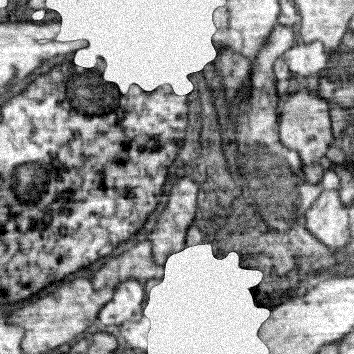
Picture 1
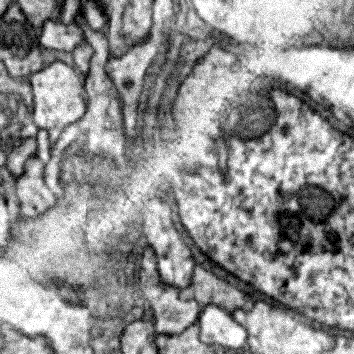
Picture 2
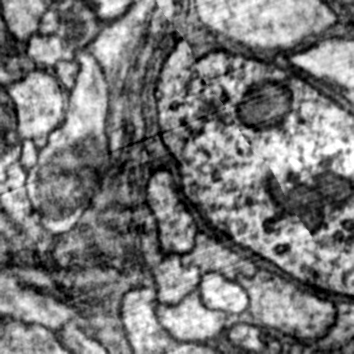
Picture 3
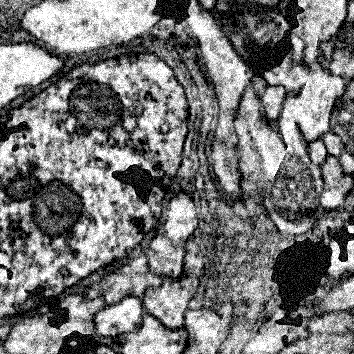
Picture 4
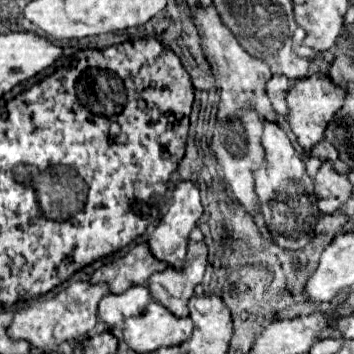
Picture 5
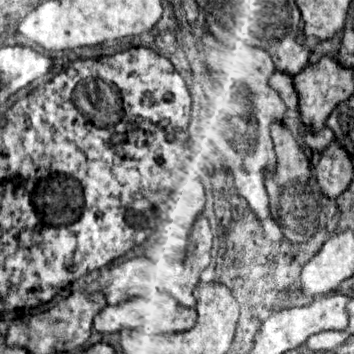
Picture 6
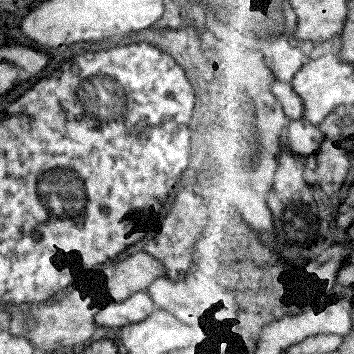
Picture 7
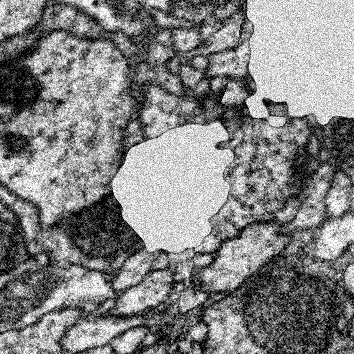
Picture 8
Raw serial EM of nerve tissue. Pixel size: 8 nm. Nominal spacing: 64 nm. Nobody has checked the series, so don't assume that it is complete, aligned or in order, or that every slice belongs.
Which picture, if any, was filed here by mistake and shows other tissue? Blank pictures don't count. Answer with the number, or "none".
8

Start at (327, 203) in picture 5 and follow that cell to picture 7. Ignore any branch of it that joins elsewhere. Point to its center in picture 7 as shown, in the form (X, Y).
(334, 165)

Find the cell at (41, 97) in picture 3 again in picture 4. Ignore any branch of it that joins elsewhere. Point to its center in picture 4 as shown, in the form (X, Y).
(311, 95)

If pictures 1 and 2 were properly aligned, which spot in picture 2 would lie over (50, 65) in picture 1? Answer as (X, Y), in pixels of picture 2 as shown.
(292, 87)

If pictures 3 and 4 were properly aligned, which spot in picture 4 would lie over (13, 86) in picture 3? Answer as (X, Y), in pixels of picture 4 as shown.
(335, 84)

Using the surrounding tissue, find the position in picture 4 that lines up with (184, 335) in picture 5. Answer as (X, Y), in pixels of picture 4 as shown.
(181, 348)

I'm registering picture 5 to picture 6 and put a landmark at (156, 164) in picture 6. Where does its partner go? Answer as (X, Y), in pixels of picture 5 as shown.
(159, 153)

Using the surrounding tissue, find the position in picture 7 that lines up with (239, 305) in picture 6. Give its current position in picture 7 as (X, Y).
(234, 309)

